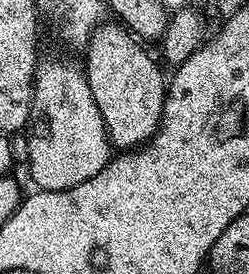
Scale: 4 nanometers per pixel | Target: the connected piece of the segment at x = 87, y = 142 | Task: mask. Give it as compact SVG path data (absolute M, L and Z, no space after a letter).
M47 59L35 69L35 90L31 93L31 118L26 128L27 155L31 158L31 179L41 191L64 191L89 181L93 173L101 173L104 165L113 158L113 148L107 138L107 130L93 101L93 93L87 84L87 77L82 66L70 63L67 59Z

